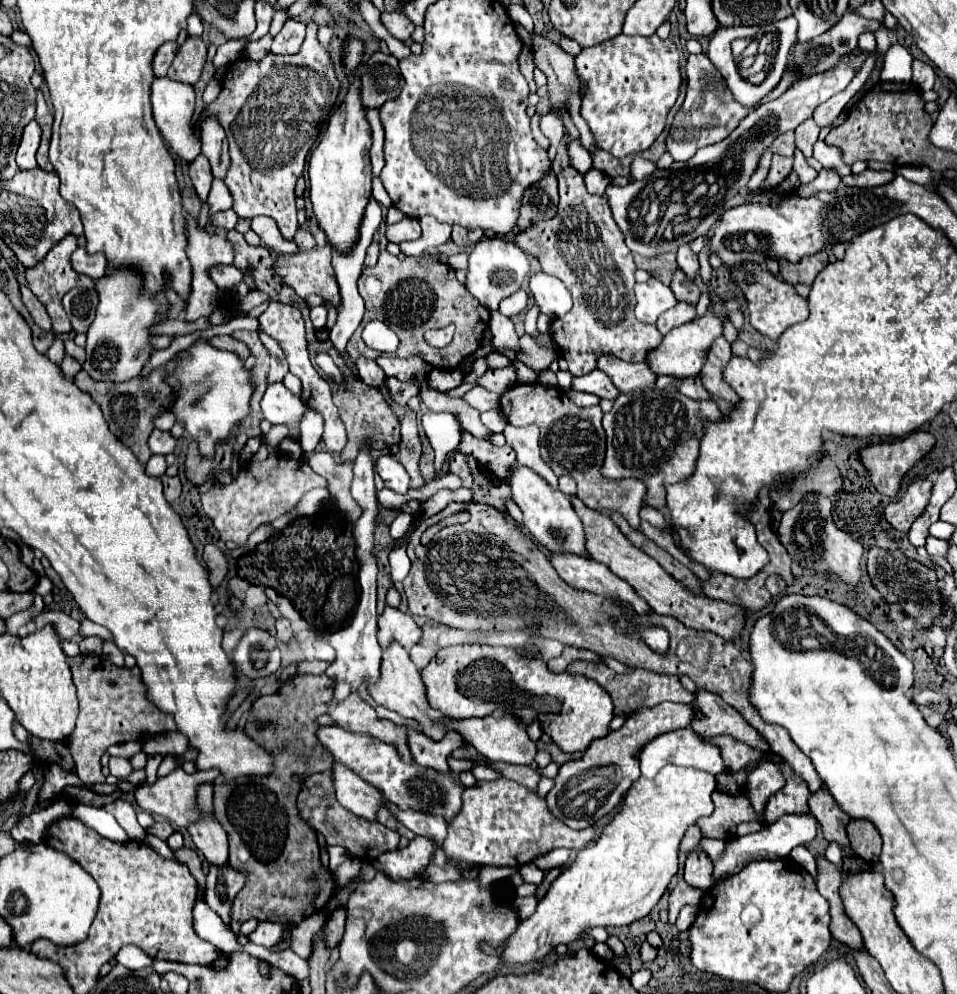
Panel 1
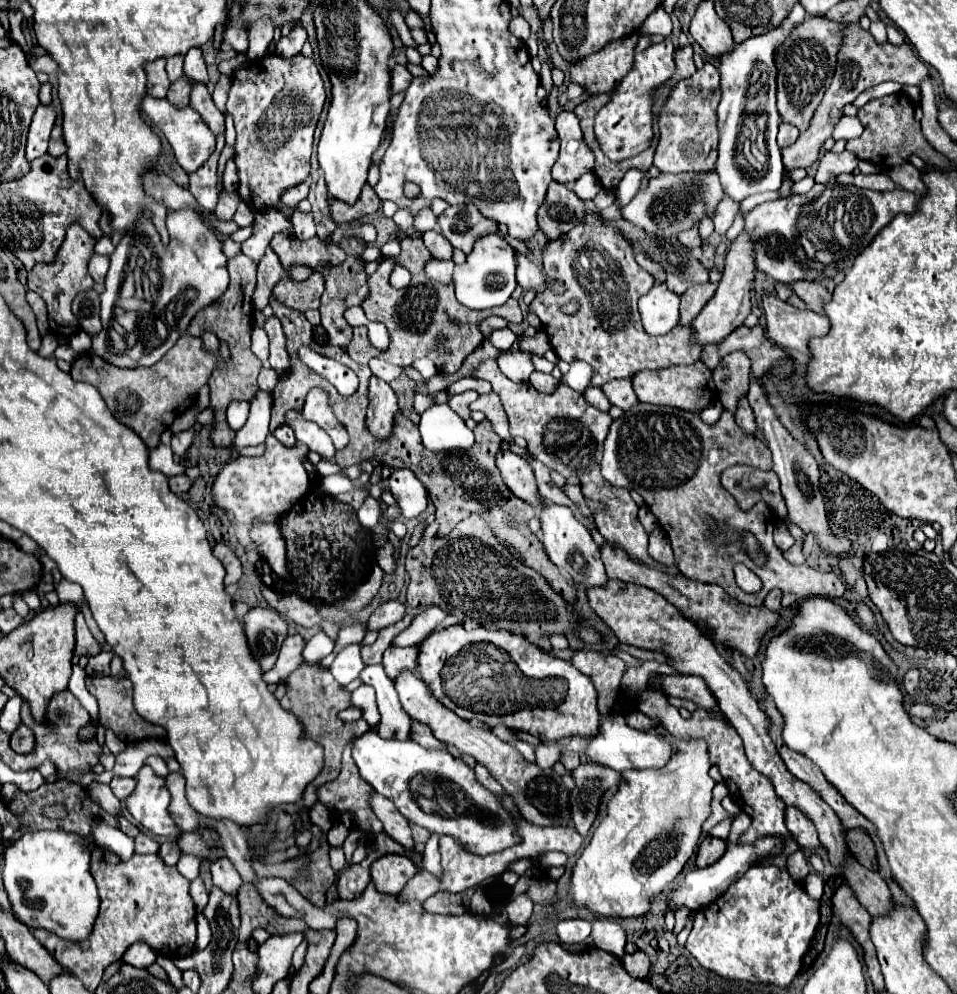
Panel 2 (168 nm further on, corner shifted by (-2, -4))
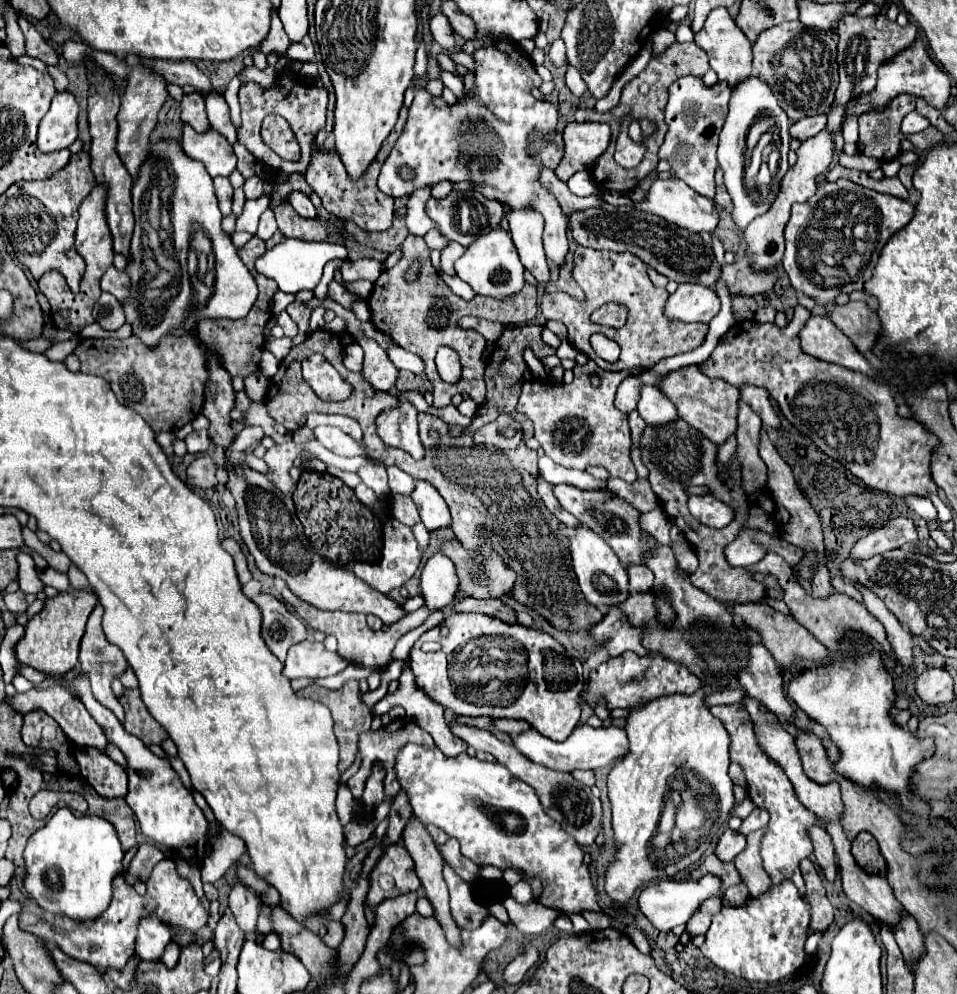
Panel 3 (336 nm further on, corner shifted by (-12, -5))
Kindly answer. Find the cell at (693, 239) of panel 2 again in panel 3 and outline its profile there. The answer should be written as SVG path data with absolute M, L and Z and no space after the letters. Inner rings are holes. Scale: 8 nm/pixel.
M672 176L668 180L656 180L648 190L648 200L642 204L644 210L664 216L668 222L674 222L682 228L690 228L692 232L712 232L718 224L718 210L714 200L708 200L700 194L696 194L686 182L680 182L680 178Z

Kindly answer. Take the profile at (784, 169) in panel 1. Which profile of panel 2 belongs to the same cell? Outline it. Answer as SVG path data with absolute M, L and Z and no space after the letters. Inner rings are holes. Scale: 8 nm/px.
M850 23L848 29L846 29L846 35L844 35L844 45L838 53L838 67L836 67L832 85L826 89L824 99L820 101L808 131L802 133L794 145L782 149L784 167L786 169L810 167L818 159L822 143L832 135L834 125L844 115L844 111L842 111L844 105L852 103L862 91L882 83L882 81L896 81L896 83L902 83L902 85L920 85L926 77L928 77L926 65L922 63L922 59L914 53L914 49L908 43L904 43L900 47L894 47L890 43L878 45L870 33L862 31L860 25Z

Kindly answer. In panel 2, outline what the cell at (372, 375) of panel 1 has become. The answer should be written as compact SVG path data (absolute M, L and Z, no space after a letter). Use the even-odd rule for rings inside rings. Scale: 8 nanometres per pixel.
M372 375L368 385L368 399L370 399L370 407L368 407L366 425L374 437L386 439L392 431L394 413L398 411L396 395L386 381L378 381L378 377Z

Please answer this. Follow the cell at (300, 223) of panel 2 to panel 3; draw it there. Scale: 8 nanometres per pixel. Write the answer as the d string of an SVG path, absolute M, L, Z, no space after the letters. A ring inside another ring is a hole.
M294 190L294 192L290 192L288 198L290 198L290 204L294 206L294 210L300 216L304 216L304 218L316 218L316 208L314 208L314 204L310 202L310 198L304 192Z

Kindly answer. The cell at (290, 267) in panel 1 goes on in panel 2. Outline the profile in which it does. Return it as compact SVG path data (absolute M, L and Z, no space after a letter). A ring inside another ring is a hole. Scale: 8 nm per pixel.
M292 231L276 233L270 243L284 269L290 269L290 265L310 265L310 271L316 273L318 267L338 267L346 259L346 253L338 245L324 245L318 237L310 241L290 241L290 233Z

